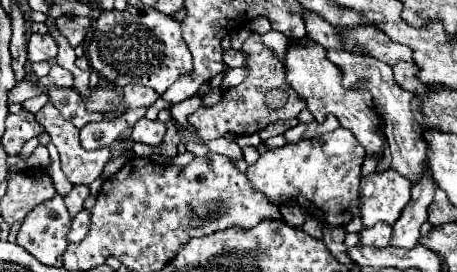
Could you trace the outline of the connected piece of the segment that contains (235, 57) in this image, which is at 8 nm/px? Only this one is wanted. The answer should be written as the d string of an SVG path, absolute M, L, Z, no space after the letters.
M228 49L228 51L224 51L224 63L228 65L228 67L242 67L246 61L246 53L242 53L240 49L236 51L236 49Z

